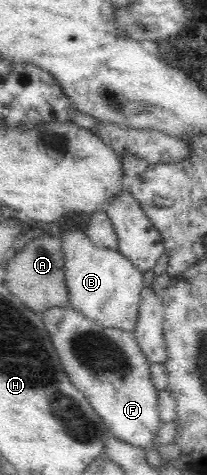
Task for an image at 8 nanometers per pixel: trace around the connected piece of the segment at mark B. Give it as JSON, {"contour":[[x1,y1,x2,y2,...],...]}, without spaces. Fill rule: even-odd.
{"contour":[[79,225,73,230,65,230,59,238,65,258,63,270,68,306,101,326,131,333,137,324,140,295,145,288,141,270,118,251,91,243]]}

